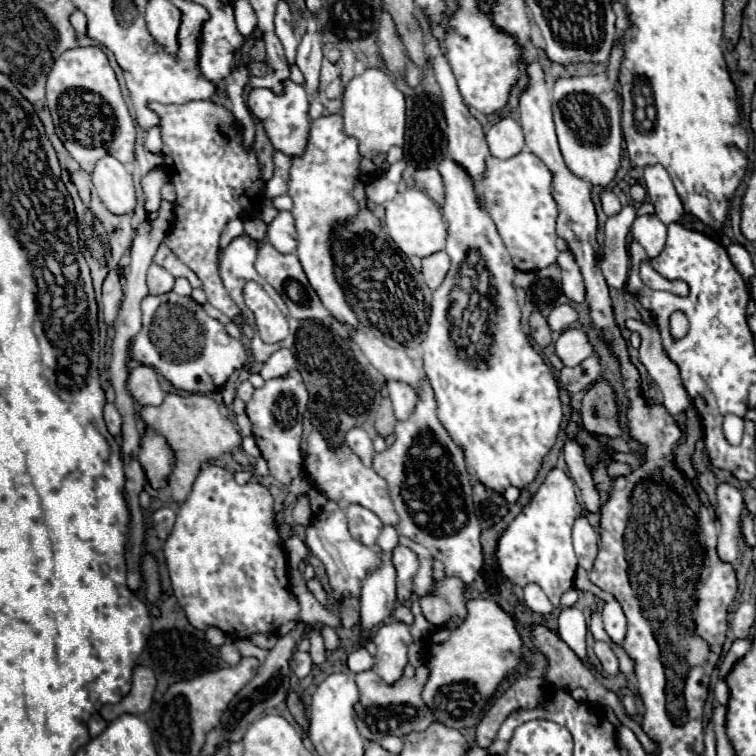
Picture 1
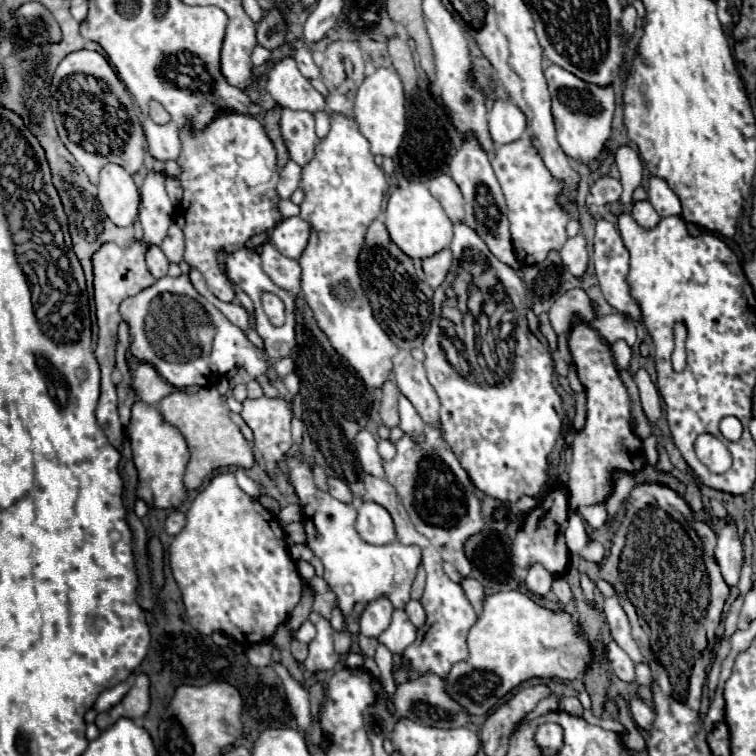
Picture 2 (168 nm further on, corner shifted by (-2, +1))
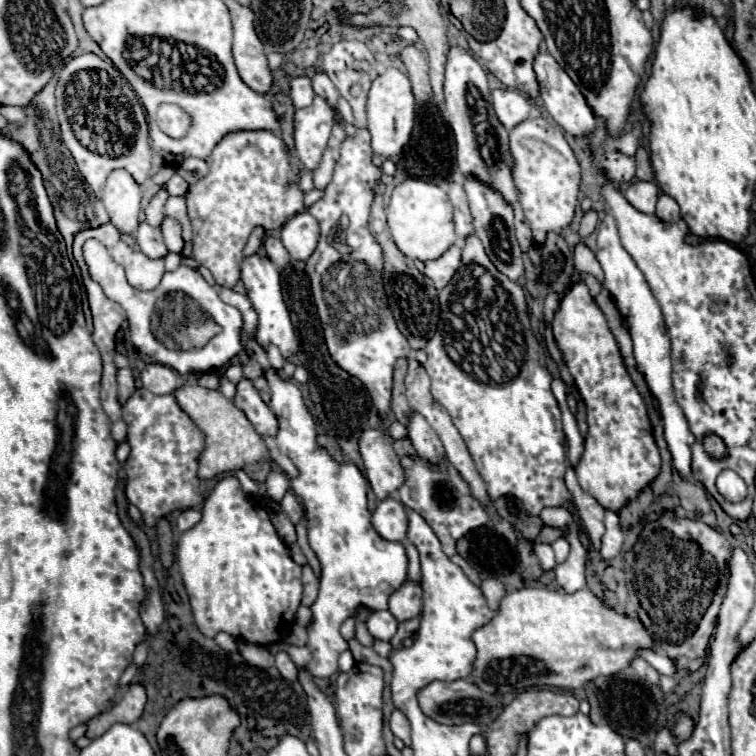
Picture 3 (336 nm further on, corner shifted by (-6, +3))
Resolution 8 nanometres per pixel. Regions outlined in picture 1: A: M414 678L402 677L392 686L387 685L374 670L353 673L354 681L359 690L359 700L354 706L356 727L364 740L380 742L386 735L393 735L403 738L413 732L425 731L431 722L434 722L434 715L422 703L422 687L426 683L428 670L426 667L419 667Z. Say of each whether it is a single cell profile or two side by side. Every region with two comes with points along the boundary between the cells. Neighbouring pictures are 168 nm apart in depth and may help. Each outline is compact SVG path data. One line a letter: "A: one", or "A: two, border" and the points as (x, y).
A: one

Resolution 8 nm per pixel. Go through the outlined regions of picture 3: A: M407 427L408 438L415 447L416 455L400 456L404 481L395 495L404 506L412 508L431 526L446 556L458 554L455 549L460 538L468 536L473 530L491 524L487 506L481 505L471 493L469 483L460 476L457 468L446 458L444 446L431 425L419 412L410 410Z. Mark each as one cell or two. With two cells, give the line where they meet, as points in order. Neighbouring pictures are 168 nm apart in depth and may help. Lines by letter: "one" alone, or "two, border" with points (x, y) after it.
A: two, border (416, 455), (420, 455), (433, 462), (445, 457)

